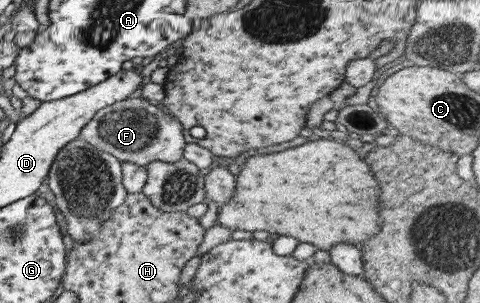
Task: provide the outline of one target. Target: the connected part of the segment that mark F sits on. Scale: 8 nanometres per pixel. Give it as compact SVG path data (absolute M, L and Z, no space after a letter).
M137 97L123 99L98 110L81 128L78 138L97 150L114 156L119 162L145 167L153 160L173 164L181 159L186 144L182 133L182 124L179 124L174 116L164 114L158 104L152 105L149 101Z

